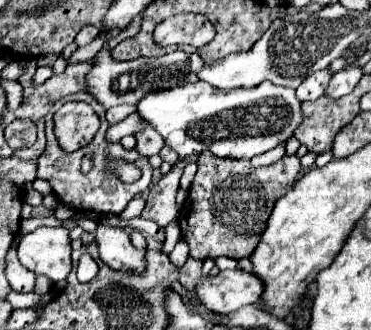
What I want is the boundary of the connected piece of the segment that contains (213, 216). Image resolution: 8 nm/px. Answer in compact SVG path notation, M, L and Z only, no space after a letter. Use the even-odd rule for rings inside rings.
M202 152L196 164L198 172L178 218L182 238L190 246L190 256L198 260L214 256L250 258L254 246L262 240L262 230L266 230L274 202L296 182L300 160L296 156L284 156L276 164L254 168L250 160L214 158L210 152Z

